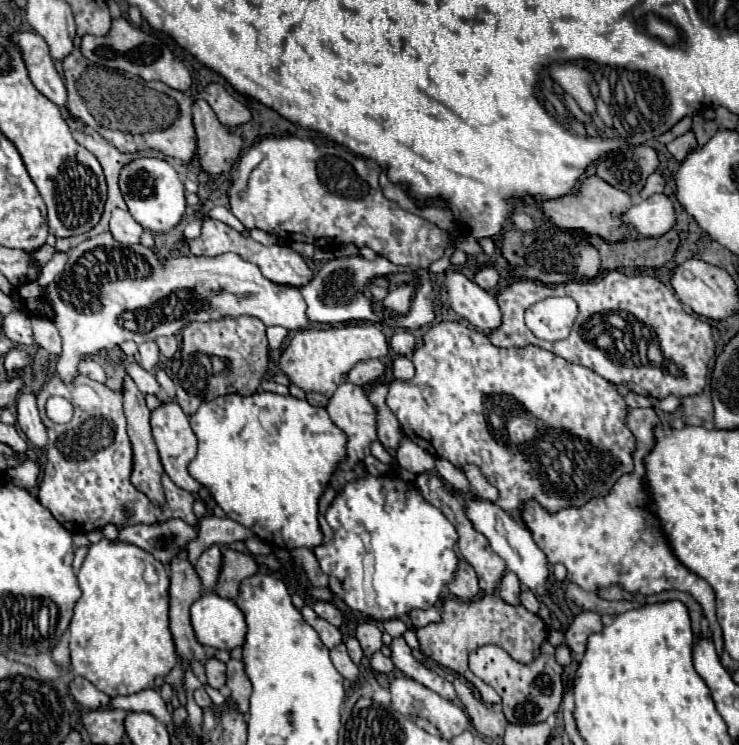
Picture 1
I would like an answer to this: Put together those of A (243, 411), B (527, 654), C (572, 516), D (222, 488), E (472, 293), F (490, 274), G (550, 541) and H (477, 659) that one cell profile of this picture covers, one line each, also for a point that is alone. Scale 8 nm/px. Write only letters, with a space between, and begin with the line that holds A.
A D
B
C G
E
F
H

